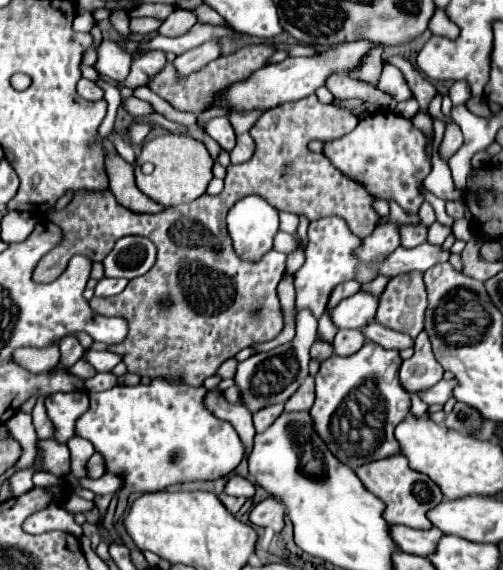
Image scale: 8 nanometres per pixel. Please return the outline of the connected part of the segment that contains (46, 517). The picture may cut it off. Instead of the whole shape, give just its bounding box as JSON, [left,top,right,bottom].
[22,505,82,537]

